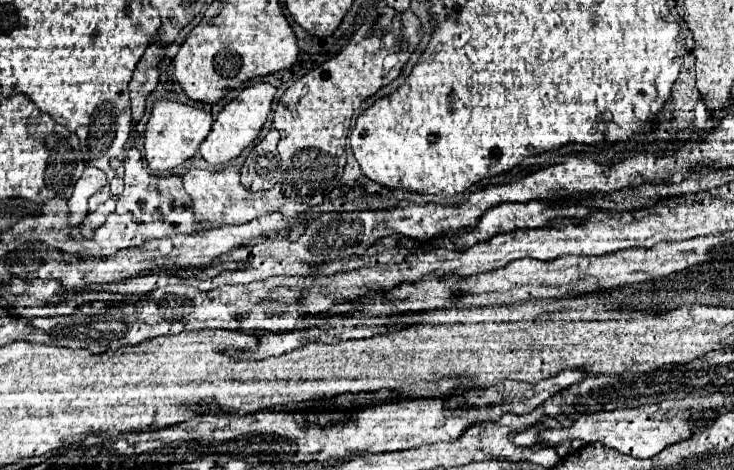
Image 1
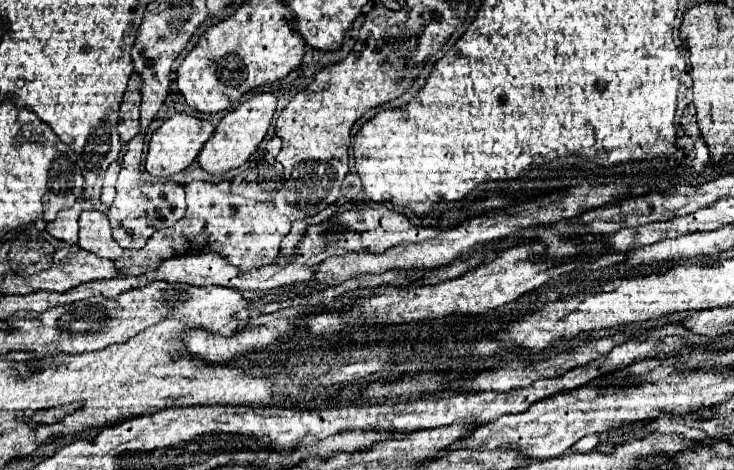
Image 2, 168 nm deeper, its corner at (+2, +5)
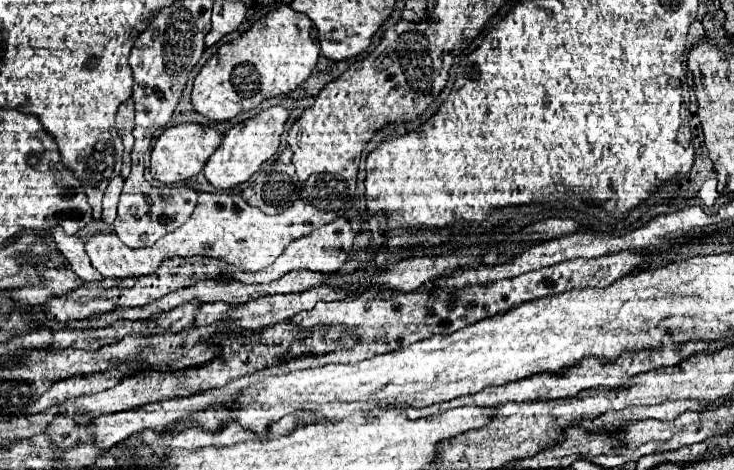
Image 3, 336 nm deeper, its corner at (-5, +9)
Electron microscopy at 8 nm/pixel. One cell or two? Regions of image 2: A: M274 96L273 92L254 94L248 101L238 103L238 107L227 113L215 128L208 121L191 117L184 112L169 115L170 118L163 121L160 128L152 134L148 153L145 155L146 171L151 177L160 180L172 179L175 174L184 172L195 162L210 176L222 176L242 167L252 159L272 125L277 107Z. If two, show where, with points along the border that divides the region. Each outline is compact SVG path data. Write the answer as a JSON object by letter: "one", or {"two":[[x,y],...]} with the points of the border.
{"A":{"two":[[215,128],[197,154],[197,161]]}}

